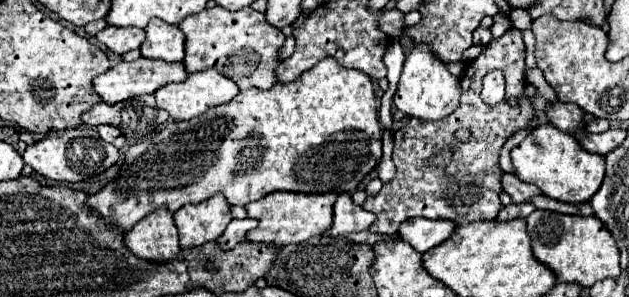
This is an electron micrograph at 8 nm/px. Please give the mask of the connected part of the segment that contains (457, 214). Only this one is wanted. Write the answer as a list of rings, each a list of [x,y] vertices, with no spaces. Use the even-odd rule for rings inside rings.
[[[518,29],[506,31],[500,39],[490,41],[488,49],[474,59],[472,63],[466,63],[466,71],[462,73],[462,101],[460,107],[450,115],[444,117],[440,121],[414,121],[410,119],[404,127],[400,127],[394,133],[394,163],[396,163],[396,177],[390,183],[384,183],[380,193],[376,197],[368,197],[366,203],[362,205],[366,211],[376,213],[376,219],[370,225],[372,233],[378,235],[396,235],[398,225],[410,217],[426,217],[426,219],[448,219],[454,221],[456,225],[468,225],[472,221],[490,221],[496,219],[496,215],[502,209],[500,203],[500,193],[502,189],[502,169],[500,169],[500,149],[504,147],[506,139],[512,137],[516,131],[530,127],[532,119],[534,119],[534,109],[530,99],[524,93],[526,87],[526,79],[524,79],[524,41],[522,41],[522,33]],[[494,69],[502,69],[504,71],[504,79],[506,79],[506,97],[518,97],[520,105],[518,107],[510,107],[504,101],[496,103],[496,105],[486,105],[480,97],[482,91],[482,77]],[[458,127],[468,127],[472,131],[472,137],[466,145],[460,145],[458,141],[454,141],[454,131],[458,131]],[[448,147],[454,147],[454,157],[450,159],[450,163],[446,165],[446,169],[436,169],[436,165],[430,165],[428,159],[434,157],[434,153],[440,153]]]

